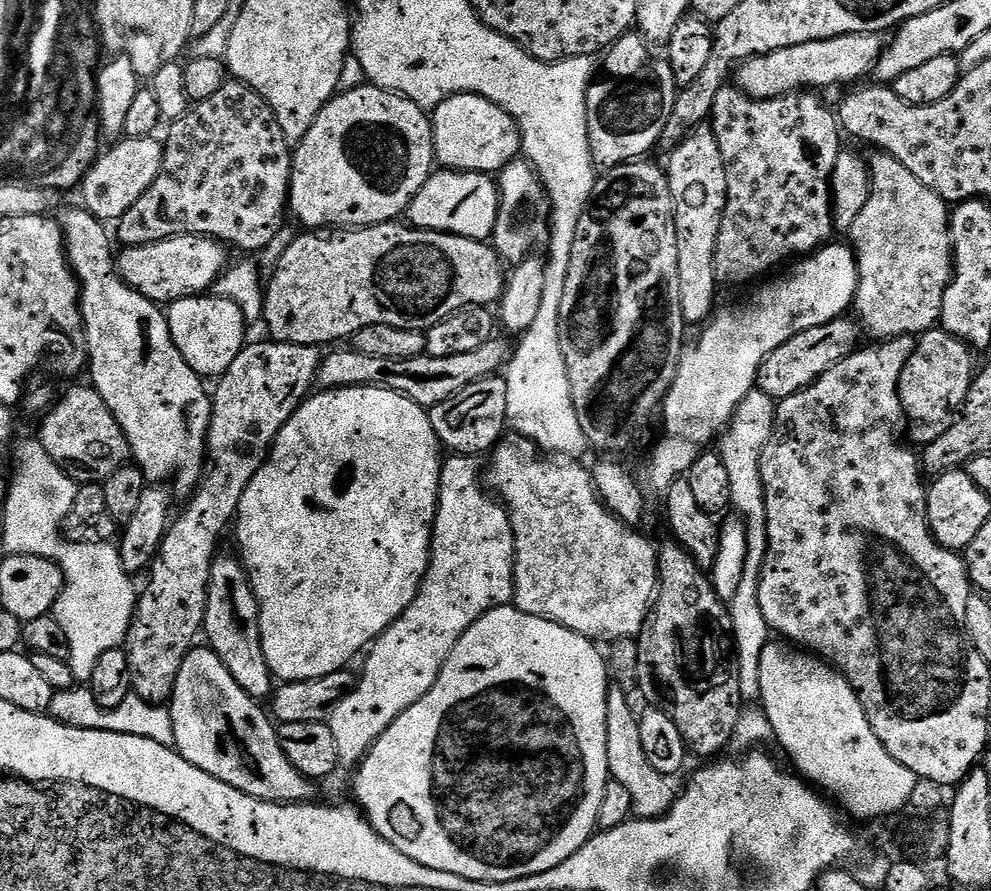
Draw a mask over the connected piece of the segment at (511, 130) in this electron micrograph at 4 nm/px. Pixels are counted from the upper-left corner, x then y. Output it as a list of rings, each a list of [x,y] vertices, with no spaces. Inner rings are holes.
[[[463,92],[451,96],[431,113],[434,134],[435,163],[441,169],[454,172],[499,173],[521,155],[520,128],[502,106],[481,96]]]

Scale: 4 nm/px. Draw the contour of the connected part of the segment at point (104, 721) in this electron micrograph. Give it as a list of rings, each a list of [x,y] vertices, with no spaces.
[[[77,686],[61,692],[53,691],[47,715],[71,728],[102,730],[114,734],[130,734],[134,738],[150,738],[150,742],[158,742],[167,748],[175,749],[176,746],[171,711],[159,704],[146,702],[135,694],[128,696],[122,706],[104,708],[94,698],[91,687]]]

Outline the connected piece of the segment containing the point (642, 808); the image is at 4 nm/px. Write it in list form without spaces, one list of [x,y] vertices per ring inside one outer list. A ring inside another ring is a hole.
[[[612,690],[608,693],[607,702],[607,754],[608,770],[611,779],[615,783],[626,786],[630,790],[632,810],[637,817],[654,820],[668,815],[668,811],[675,806],[678,799],[676,792],[676,776],[667,776],[654,766],[646,758],[646,750],[642,750],[642,738],[640,737],[640,716],[632,709],[628,701],[629,693],[624,690]]]

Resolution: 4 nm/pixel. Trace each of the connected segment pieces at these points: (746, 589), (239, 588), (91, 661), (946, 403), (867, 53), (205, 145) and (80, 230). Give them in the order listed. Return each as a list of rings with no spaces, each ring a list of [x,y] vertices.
[[[758,390],[748,392],[746,398],[742,398],[742,402],[736,407],[736,412],[728,421],[728,427],[724,429],[718,440],[718,451],[726,466],[726,475],[730,477],[732,508],[748,525],[748,549],[746,566],[742,570],[742,583],[738,586],[738,594],[734,594],[730,601],[736,668],[740,672],[740,695],[745,701],[750,700],[748,702],[761,699],[759,667],[762,663],[763,648],[770,641],[770,629],[762,614],[762,606],[758,598],[760,575],[768,557],[768,515],[760,463],[762,452],[766,450],[766,442],[770,442],[776,425],[776,406],[777,401],[766,394]]]
[[[217,555],[212,564],[202,632],[205,637],[208,635],[207,647],[222,658],[226,670],[234,674],[238,686],[245,688],[253,700],[264,702],[274,692],[274,677],[262,650],[260,603],[256,601],[248,571],[235,555],[232,556]]]
[[[39,439],[28,440],[16,452],[16,473],[10,476],[8,501],[2,510],[4,516],[4,552],[14,556],[41,556],[52,560],[64,571],[64,589],[54,609],[56,621],[62,625],[66,639],[70,642],[70,663],[72,671],[81,681],[91,681],[94,666],[106,650],[121,647],[128,638],[128,627],[132,624],[132,615],[136,612],[138,588],[132,585],[133,577],[125,572],[120,557],[120,549],[115,543],[101,542],[86,544],[69,540],[62,529],[64,520],[74,506],[77,483],[46,454]]]
[[[943,330],[925,332],[917,339],[914,354],[910,354],[910,358],[900,375],[900,397],[906,417],[906,429],[908,428],[909,438],[907,437],[907,439],[913,445],[923,446],[934,442],[934,438],[942,438],[942,434],[946,434],[946,430],[950,430],[950,426],[964,407],[964,401],[968,398],[968,391],[972,388],[974,379],[972,356],[974,357],[973,349],[969,348],[957,336],[952,336]]]
[[[875,32],[846,34],[818,42],[802,42],[802,46],[786,46],[765,56],[752,56],[743,61],[735,69],[734,84],[755,100],[769,100],[774,96],[785,96],[788,92],[832,88],[835,84],[852,86],[863,81],[860,79],[867,72],[869,75],[873,71],[885,47],[885,37]]]
[[[229,79],[216,94],[210,94],[208,100],[193,103],[184,115],[171,121],[167,127],[168,140],[163,141],[164,165],[162,170],[158,174],[158,178],[154,178],[150,190],[146,190],[146,194],[142,194],[142,198],[138,198],[138,202],[134,202],[134,206],[130,206],[130,210],[126,210],[126,214],[115,225],[115,239],[119,243],[121,240],[121,245],[131,246],[133,244],[153,244],[171,236],[209,236],[212,240],[219,240],[228,246],[237,244],[242,251],[250,252],[250,254],[257,254],[262,251],[264,247],[273,241],[274,236],[282,230],[286,223],[284,212],[286,216],[288,185],[292,183],[293,153],[287,138],[282,134],[282,126],[278,126],[278,118],[274,118],[274,110],[270,110],[270,106],[264,101],[262,94],[258,94],[240,80]]]
[[[83,206],[77,208],[68,208],[61,216],[58,216],[58,223],[64,230],[64,239],[66,241],[66,255],[69,264],[72,265],[72,271],[76,273],[76,279],[80,281],[80,313],[84,319],[84,337],[88,343],[88,363],[86,365],[87,371],[92,371],[92,380],[90,380],[91,387],[95,388],[96,393],[102,398],[102,402],[106,402],[106,406],[114,414],[114,418],[118,422],[118,426],[122,430],[122,434],[128,443],[128,450],[131,459],[134,461],[135,467],[141,468],[144,471],[144,479],[149,485],[160,486],[172,476],[171,487],[174,489],[177,497],[183,498],[191,497],[192,493],[200,486],[200,481],[206,475],[206,457],[208,454],[208,428],[212,425],[212,396],[204,389],[205,381],[190,368],[188,362],[179,353],[178,346],[174,344],[174,338],[170,334],[170,326],[168,325],[168,318],[165,309],[157,304],[154,300],[147,300],[142,293],[134,290],[126,283],[120,276],[118,271],[117,261],[114,259],[114,252],[112,256],[112,244],[114,245],[113,237],[108,232],[105,225],[97,218],[91,216],[88,209]]]

